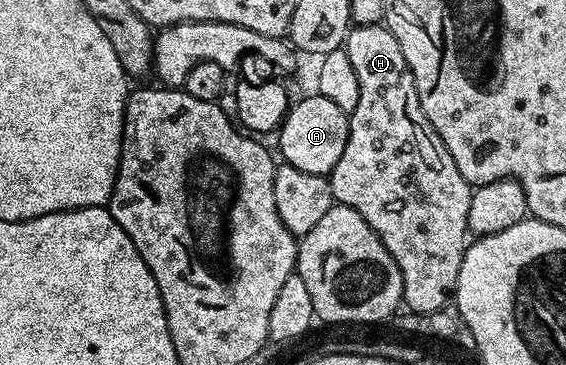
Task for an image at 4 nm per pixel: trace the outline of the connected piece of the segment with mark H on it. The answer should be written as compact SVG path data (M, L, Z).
M354 25L343 48L355 67L355 76L359 76L359 104L355 104L353 113L349 115L347 148L343 148L339 164L335 164L333 173L328 175L333 201L355 208L355 212L371 224L379 240L383 240L395 264L399 264L399 272L403 272L404 309L431 314L448 305L457 288L459 268L470 237L467 212L473 195L471 183L459 168L455 168L451 152L447 152L439 132L431 128L431 120L427 120L423 104L419 104L419 92L411 68L407 60L403 60L403 48L399 48L399 40L395 40L388 26Z

